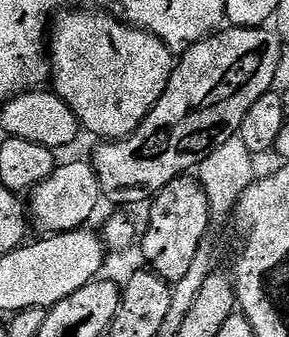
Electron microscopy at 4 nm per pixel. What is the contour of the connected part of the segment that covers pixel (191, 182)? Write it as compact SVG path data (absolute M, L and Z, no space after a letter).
M185 174L180 178L170 181L164 189L155 195L151 202L150 221L146 233L140 239L142 251L145 257L151 262L151 268L167 283L173 285L178 283L182 277L187 275L192 262L195 261L196 252L204 245L205 235L208 231L208 225L211 226L212 218L210 216L209 199L205 189L200 184L197 176Z

